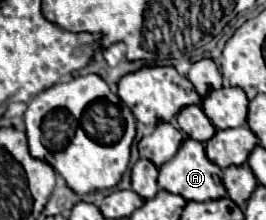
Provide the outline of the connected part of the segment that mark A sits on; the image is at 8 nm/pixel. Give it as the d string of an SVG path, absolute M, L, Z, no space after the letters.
M185 137L179 151L173 155L173 159L169 159L167 163L163 163L159 167L159 179L157 179L159 187L181 195L187 201L211 201L211 199L221 199L225 197L225 187L221 181L221 169L211 163L205 155L205 149L199 141Z

